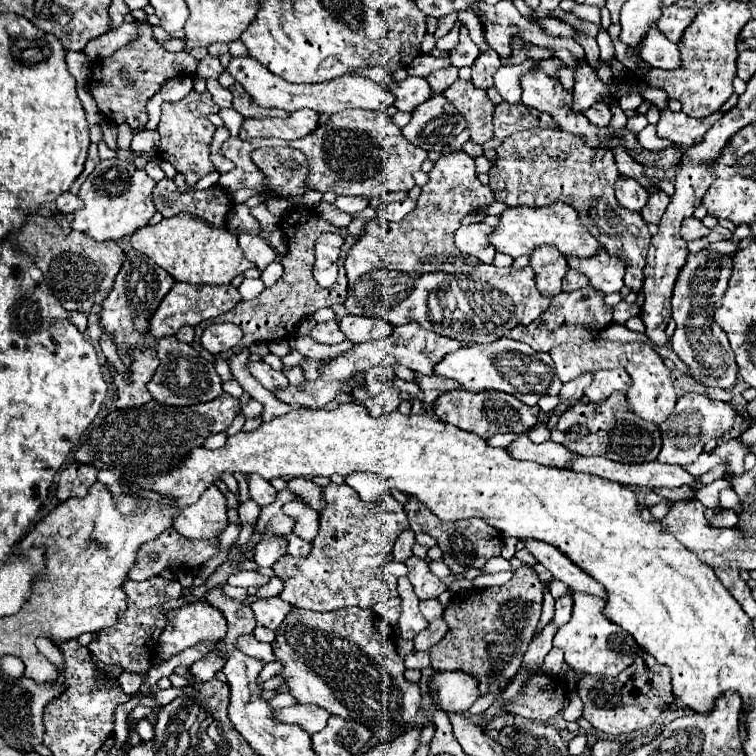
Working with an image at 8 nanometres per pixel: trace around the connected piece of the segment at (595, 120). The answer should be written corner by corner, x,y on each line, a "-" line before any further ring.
596,103
596,105
592,105
590,109
584,111
584,115
586,115
588,121
590,121
592,125
596,125
596,127
608,125
608,123
610,123
610,117
612,117
610,107
608,107
606,103

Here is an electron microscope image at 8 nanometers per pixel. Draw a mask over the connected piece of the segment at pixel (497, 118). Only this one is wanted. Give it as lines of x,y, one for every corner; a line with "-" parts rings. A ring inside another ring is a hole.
502,101
494,107
492,125
494,125
494,137
500,141
524,129
558,129
552,115
534,111
534,107
526,107
522,103
508,103
508,101

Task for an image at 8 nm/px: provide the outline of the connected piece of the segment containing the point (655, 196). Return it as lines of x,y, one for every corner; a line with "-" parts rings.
662,191
652,193
650,199
648,199
648,205
642,211
644,221
658,225
660,219
662,219
662,215
664,215
664,211
666,211
666,207
668,207
668,203
670,203
670,197
666,193
662,193

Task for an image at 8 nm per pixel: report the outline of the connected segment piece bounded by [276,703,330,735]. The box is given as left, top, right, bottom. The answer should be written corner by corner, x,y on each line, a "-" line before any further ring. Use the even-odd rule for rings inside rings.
292,705
286,709
280,709
276,713
276,719
282,723
296,723
304,727
310,735
318,733
322,727
326,727
330,713
324,711
322,707
312,707
312,705

